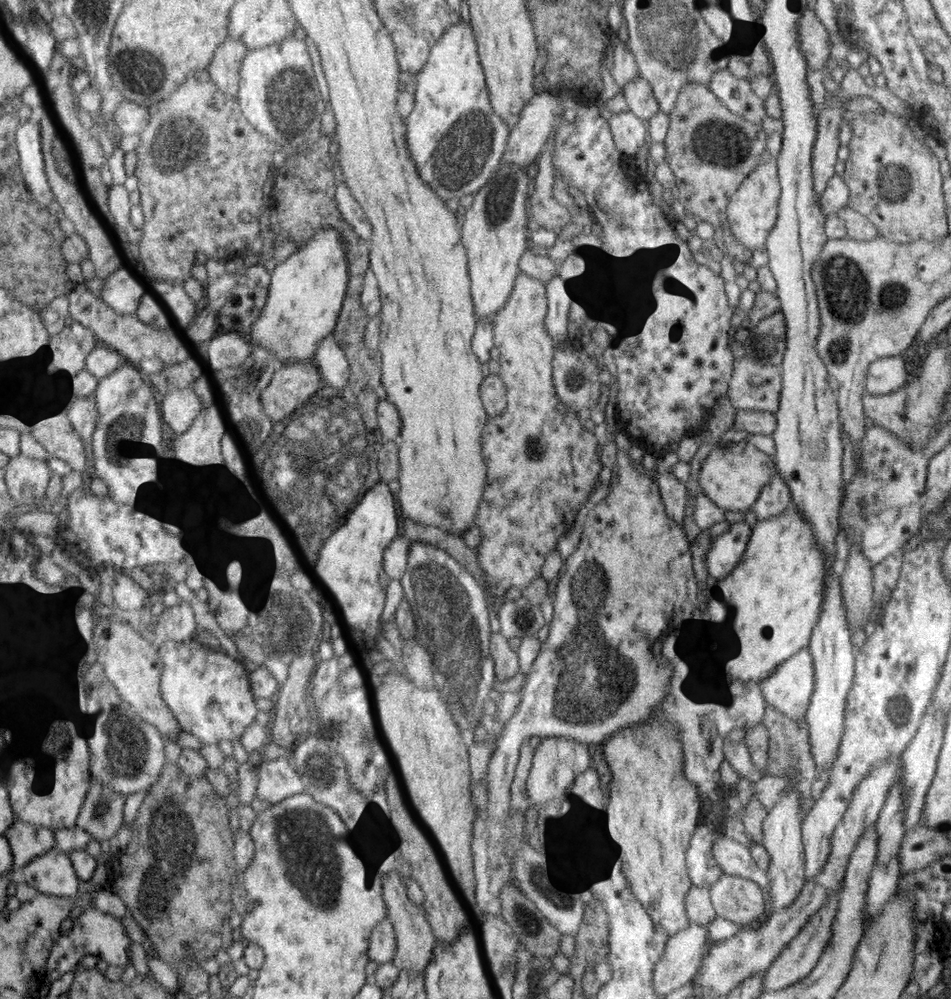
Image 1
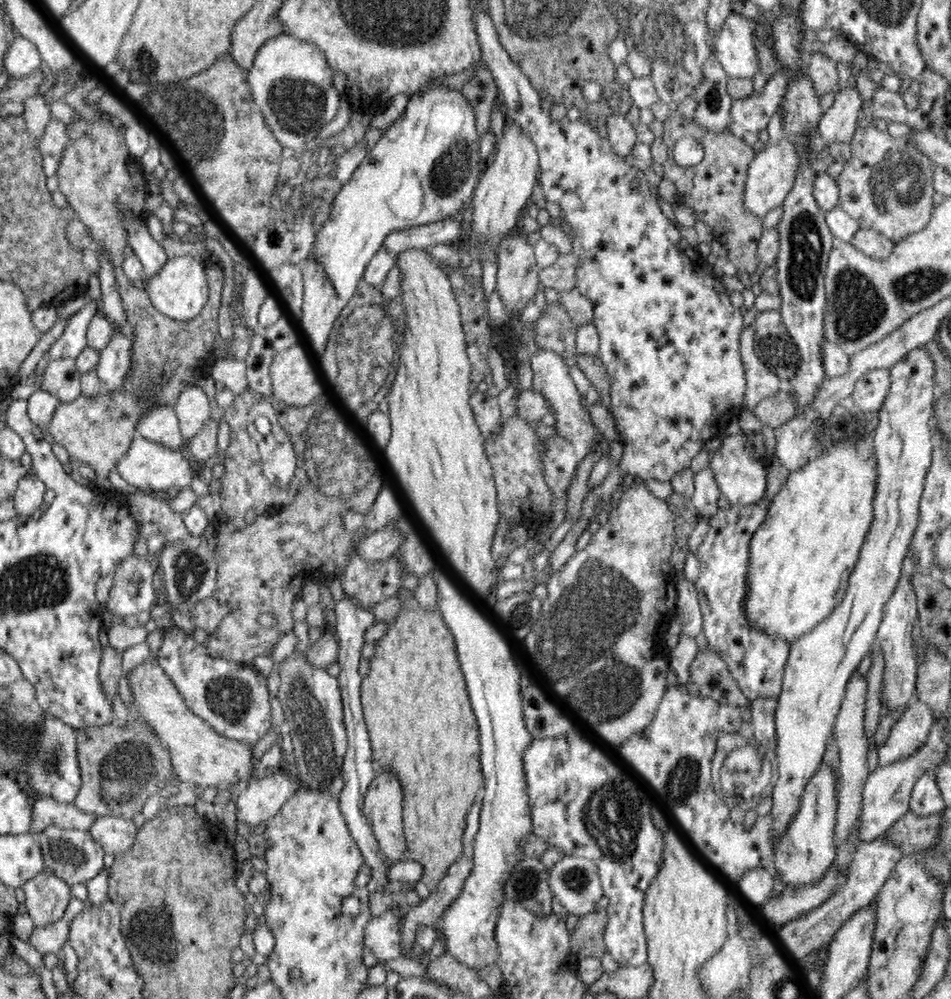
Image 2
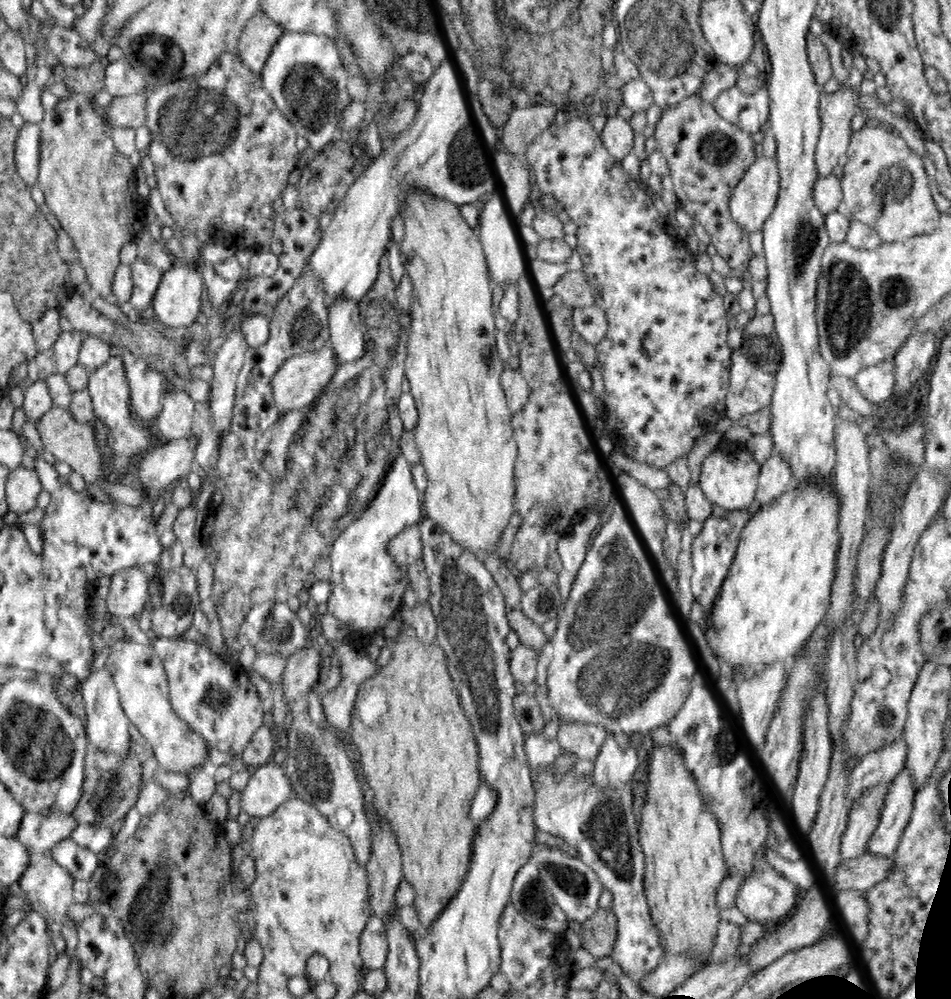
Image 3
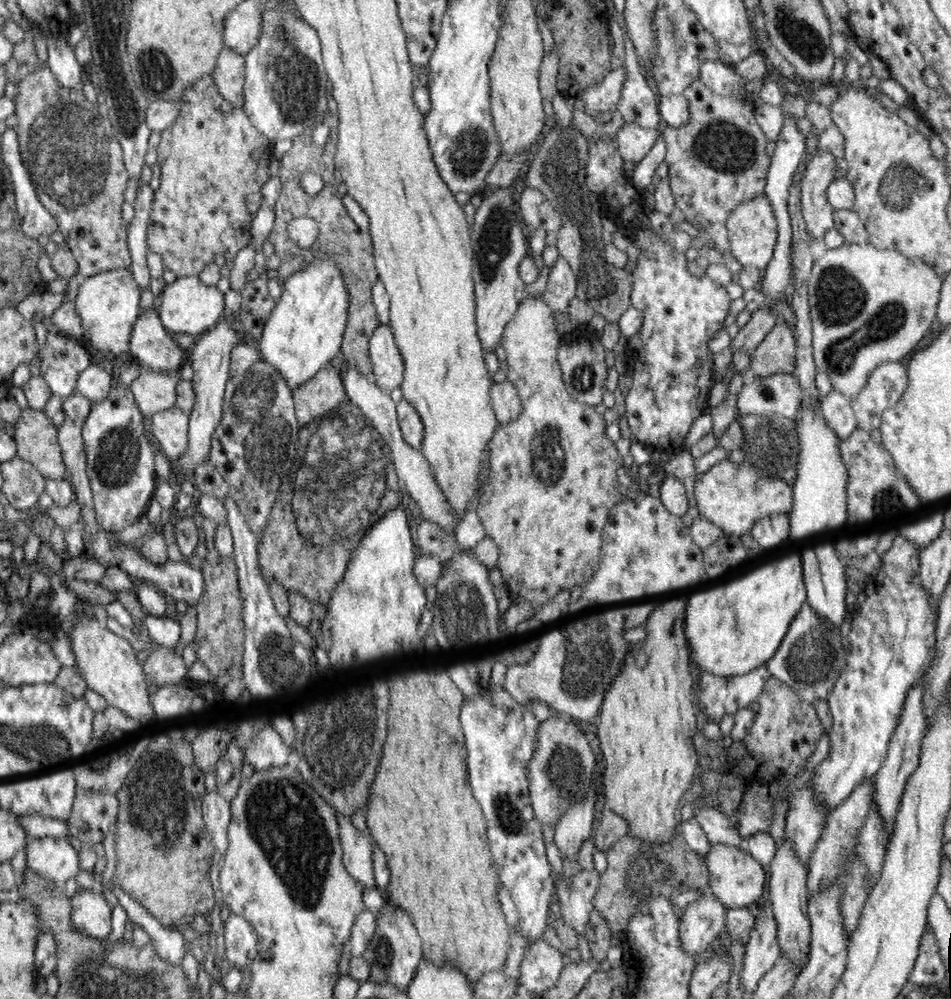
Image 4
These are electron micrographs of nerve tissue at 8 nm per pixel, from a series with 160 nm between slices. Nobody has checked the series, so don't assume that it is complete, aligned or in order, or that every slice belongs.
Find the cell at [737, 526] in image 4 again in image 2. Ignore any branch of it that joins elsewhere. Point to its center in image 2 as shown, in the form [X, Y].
[740, 466]

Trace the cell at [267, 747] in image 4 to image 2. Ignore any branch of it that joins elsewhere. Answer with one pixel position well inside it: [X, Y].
[264, 797]

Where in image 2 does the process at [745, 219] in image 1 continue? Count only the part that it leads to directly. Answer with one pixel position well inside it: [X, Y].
[772, 176]

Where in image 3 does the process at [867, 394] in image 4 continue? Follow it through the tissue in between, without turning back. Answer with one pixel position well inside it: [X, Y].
[876, 382]

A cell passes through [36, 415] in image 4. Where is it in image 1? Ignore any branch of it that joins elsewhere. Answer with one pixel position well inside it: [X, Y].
[50, 426]

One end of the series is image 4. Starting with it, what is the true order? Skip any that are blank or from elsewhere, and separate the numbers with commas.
4, 1, 3, 2

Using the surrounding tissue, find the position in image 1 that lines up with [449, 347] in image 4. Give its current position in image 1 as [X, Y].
[438, 344]

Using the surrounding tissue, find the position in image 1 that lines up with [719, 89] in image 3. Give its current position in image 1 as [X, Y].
[724, 87]

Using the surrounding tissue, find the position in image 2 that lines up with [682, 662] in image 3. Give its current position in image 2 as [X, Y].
[650, 681]

